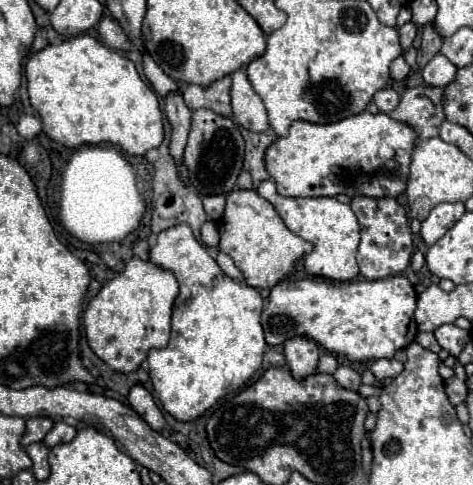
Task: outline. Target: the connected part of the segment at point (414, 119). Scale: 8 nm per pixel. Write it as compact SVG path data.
M422 86L406 90L400 104L390 112L390 118L408 124L416 132L418 142L438 136L440 124L444 122L442 88Z

